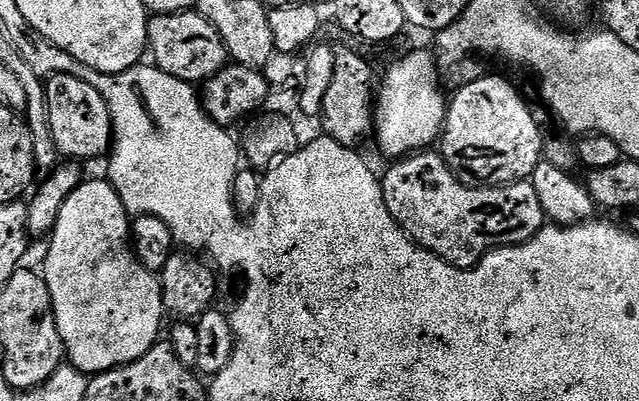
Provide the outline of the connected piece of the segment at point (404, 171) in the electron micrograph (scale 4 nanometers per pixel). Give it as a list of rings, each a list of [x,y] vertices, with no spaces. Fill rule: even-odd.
[[[435,150],[417,152],[388,164],[391,165],[388,166],[387,173],[382,173],[381,183],[389,214],[393,214],[397,226],[401,226],[401,230],[405,230],[405,234],[416,244],[455,268],[474,268],[492,248],[524,244],[545,226],[541,198],[537,198],[537,190],[530,180],[518,180],[516,184],[498,186],[472,186],[452,172],[442,155]]]

